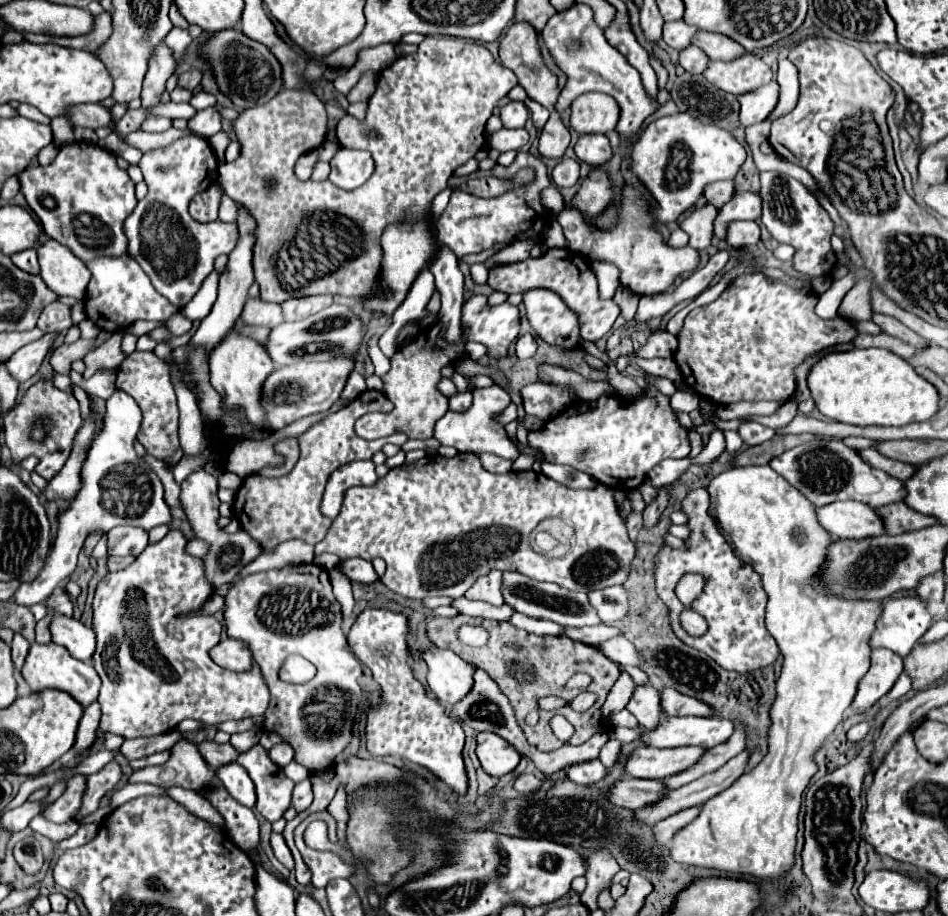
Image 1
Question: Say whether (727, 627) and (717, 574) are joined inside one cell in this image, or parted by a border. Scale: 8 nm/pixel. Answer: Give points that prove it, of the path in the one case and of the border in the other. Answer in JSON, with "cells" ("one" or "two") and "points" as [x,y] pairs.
{"cells":"one","points":[[728,625]]}

